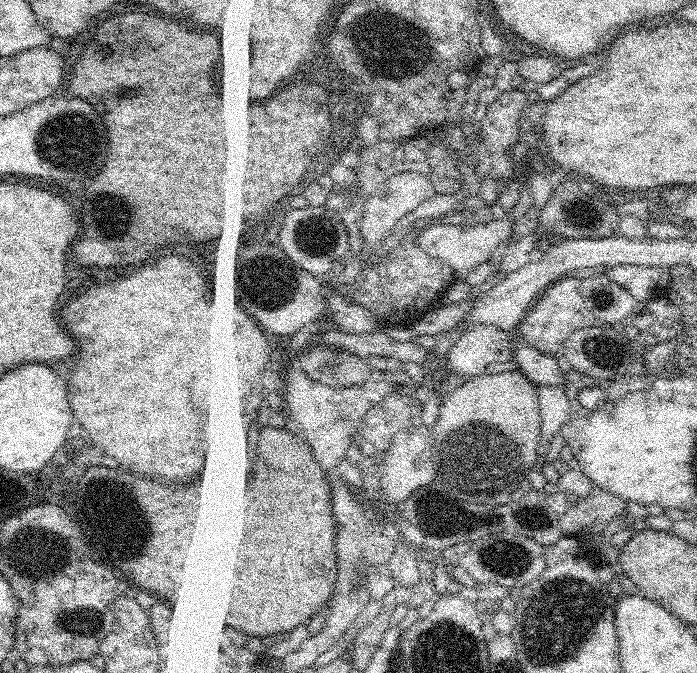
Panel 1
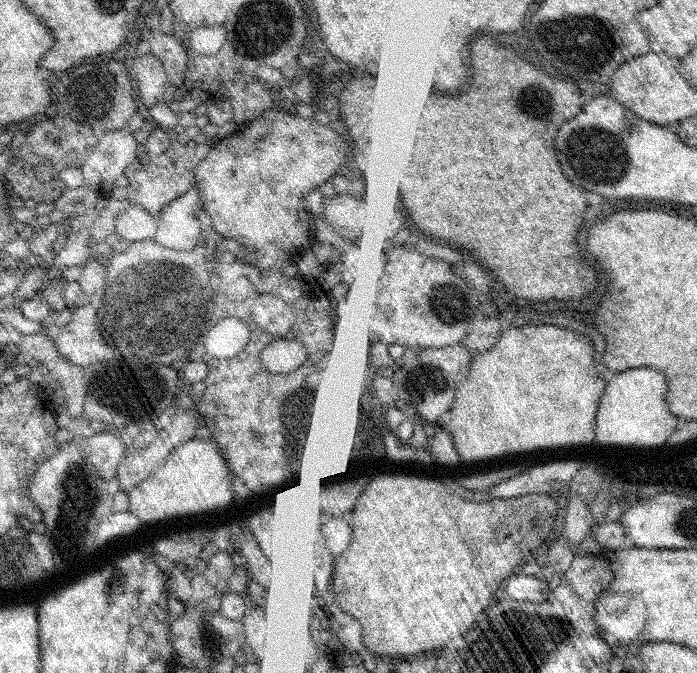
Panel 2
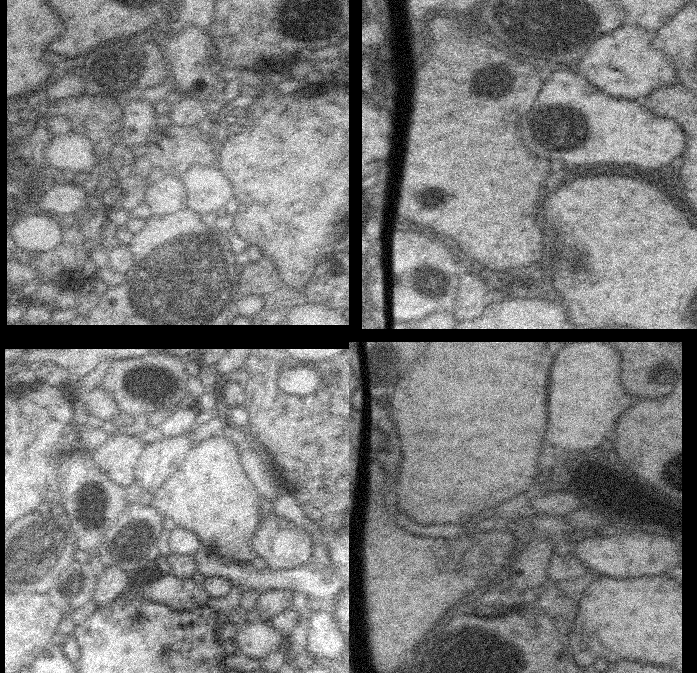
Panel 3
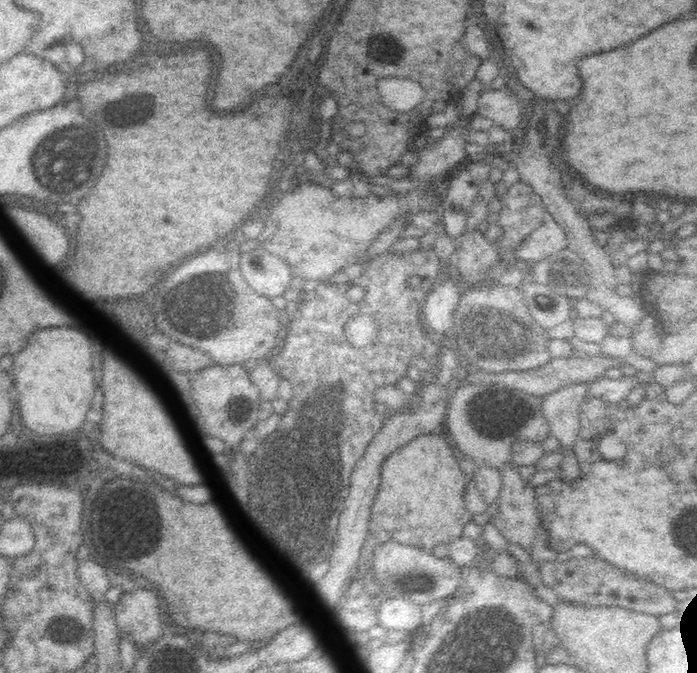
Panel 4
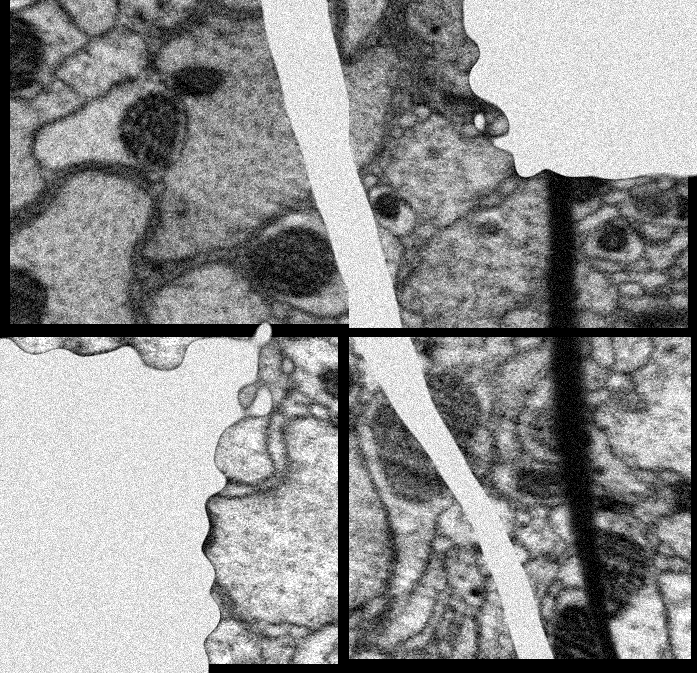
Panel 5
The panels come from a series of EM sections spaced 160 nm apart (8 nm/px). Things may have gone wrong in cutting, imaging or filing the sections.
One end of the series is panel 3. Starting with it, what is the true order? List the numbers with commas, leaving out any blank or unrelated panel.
3, 2, 4, 5, 1

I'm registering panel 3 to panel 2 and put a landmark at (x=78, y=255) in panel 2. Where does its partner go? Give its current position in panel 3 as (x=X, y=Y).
(x=103, y=232)

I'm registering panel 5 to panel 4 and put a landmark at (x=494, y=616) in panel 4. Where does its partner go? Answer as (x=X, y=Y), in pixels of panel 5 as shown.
(x=604, y=539)

